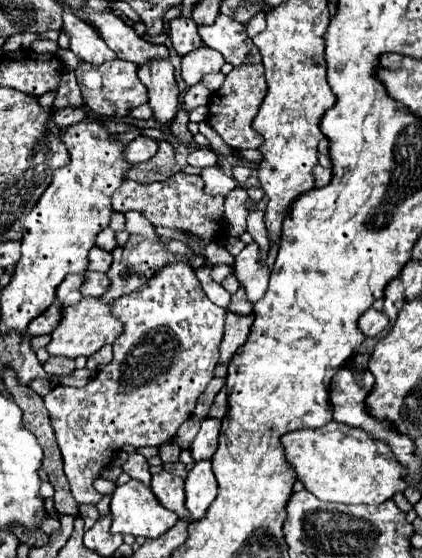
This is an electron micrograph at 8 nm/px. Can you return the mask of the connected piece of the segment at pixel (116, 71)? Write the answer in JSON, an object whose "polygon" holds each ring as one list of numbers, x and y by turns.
{"polygon":[[111,60,101,66,81,62,75,70,77,84,81,88,81,96,85,106,91,108,99,118,123,118,129,116,133,108,147,102,147,90,137,78,137,64,127,60]]}

